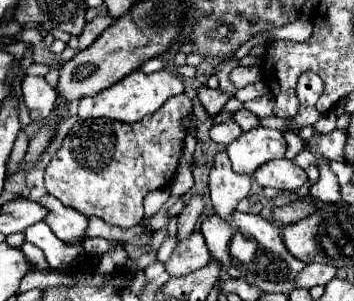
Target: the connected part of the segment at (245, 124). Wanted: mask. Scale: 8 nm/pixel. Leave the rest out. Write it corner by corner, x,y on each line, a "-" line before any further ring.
238,110
238,112
234,112
232,114
232,118
240,124
240,128
246,132
246,130
250,130
250,128
256,128
258,126
258,116
256,114
252,114
252,112
248,112
248,110

